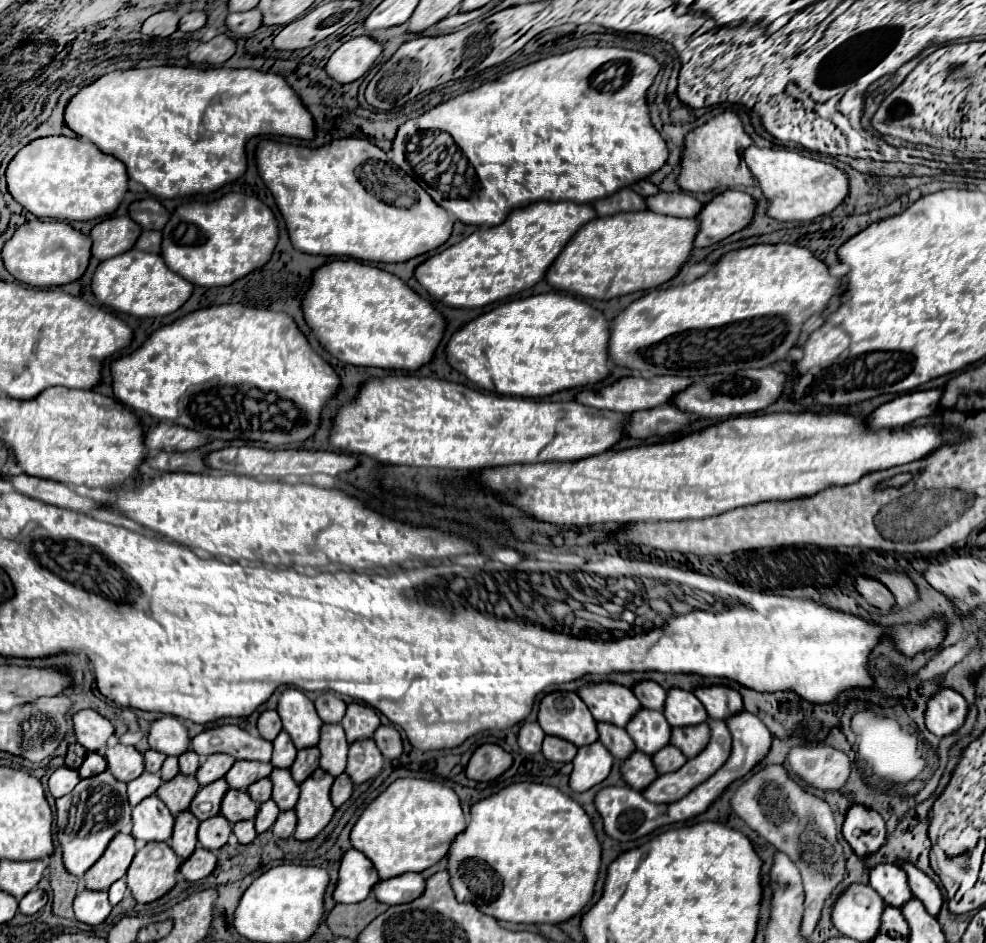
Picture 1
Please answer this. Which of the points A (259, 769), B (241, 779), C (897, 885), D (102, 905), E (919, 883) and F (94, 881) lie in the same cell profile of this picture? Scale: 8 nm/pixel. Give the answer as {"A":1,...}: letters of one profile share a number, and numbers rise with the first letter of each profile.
{"A":1,"B":1,"C":2,"D":3,"E":4,"F":5}

